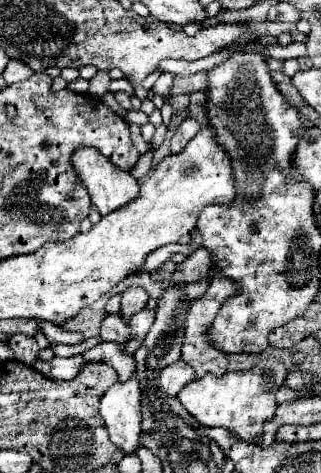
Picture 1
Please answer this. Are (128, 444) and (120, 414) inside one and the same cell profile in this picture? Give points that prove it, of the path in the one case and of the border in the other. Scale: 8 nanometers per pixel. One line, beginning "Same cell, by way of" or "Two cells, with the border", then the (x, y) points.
Same cell, by way of (130, 427)

